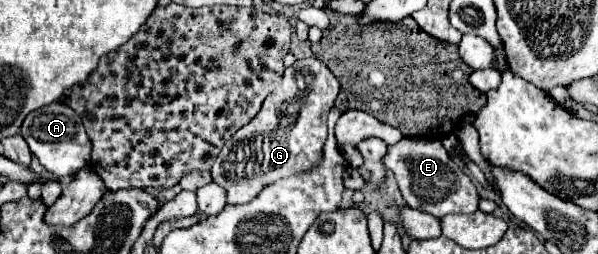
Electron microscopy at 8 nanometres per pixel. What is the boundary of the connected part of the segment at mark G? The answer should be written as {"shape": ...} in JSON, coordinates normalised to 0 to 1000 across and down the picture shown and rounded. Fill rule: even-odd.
{"shape":[[[528,228],[495,236],[485,268],[478,268],[472,331],[441,394],[441,409],[438,409],[435,441],[425,457],[425,472],[418,472],[418,488],[401,504],[395,520],[395,535],[378,559],[378,575],[371,583],[371,598],[365,606],[365,622],[355,654],[355,701],[361,724],[378,740],[381,803],[411,803],[431,756],[438,756],[438,740],[445,740],[448,724],[455,724],[468,701],[492,693],[492,685],[512,685],[512,677],[518,677],[518,661],[525,661],[525,654],[532,654],[532,638],[538,638],[538,583],[548,543],[545,472],[548,472],[548,441],[555,433],[555,417],[562,402],[565,362],[569,362],[565,315]]]}

